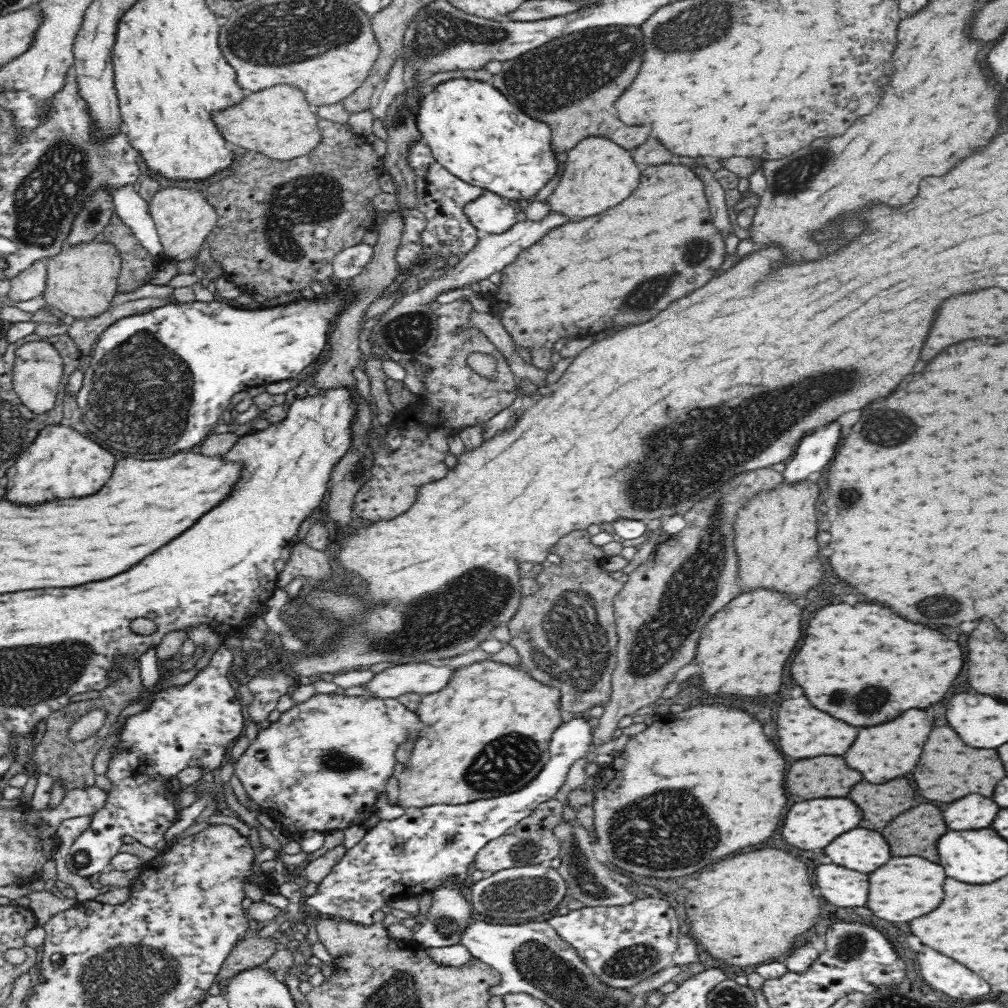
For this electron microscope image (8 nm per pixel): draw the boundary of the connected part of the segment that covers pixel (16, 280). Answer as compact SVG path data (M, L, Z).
M45 259L34 261L32 265L11 278L11 289L8 292L9 300L22 302L22 300L30 300L34 296L43 294L46 275Z

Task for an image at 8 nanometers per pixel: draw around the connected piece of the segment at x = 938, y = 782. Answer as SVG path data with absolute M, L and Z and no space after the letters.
M938 726L932 730L924 746L922 758L918 760L918 766L914 770L914 780L922 796L926 796L928 800L940 800L940 802L954 802L972 792L978 792L990 798L994 794L996 784L1004 776L1006 772L996 750L978 750L978 748L966 746L958 738L956 730L950 726Z

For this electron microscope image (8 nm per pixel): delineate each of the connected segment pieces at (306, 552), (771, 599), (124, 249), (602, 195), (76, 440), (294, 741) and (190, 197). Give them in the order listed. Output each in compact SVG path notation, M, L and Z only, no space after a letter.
M297 539L293 544L288 562L284 565L284 570L278 573L277 586L284 588L294 578L312 578L312 583L319 584L320 580L330 580L332 578L332 569L330 559L324 550L318 550L310 547L305 539Z
M746 590L719 610L702 629L702 634L697 645L700 670L702 670L702 684L710 692L724 692L724 694L744 694L744 696L766 696L780 690L782 672L788 658L798 648L798 640L802 640L802 612L804 606L798 606L794 598L774 590Z
M115 213L105 226L104 240L116 245L121 256L121 272L117 284L118 292L128 292L142 285L142 279L158 263L152 258L133 232Z
M604 135L584 137L568 152L564 164L564 176L547 199L551 210L554 209L570 218L594 216L604 212L606 208L620 204L636 190L640 182L640 170L632 156L632 150L622 148L616 140L611 141Z
M66 424L44 426L17 460L8 469L8 498L34 504L94 494L108 482L116 466L116 458L108 450Z
M333 693L315 694L306 702L295 705L289 711L282 713L280 719L272 722L269 728L260 730L255 741L250 744L235 764L235 773L240 778L247 794L252 798L253 802L257 804L263 812L268 812L280 822L280 826L288 838L294 840L296 836L300 836L300 834L304 834L304 832L308 832L309 830L315 830L316 832L324 834L331 830L344 831L345 828L350 828L350 826L363 824L366 819L374 814L374 804L376 804L378 798L386 792L386 786L388 786L388 782L390 782L390 778L392 778L392 774L394 774L396 750L398 750L400 744L404 744L404 742L416 742L416 740L422 736L422 730L426 730L424 726L426 726L426 722L422 722L416 712L408 710L406 705L402 704L398 699L386 698L386 700L380 700L379 698L366 696L348 697L344 695L334 695Z
M169 187L158 190L149 201L149 213L156 223L163 256L177 262L196 258L206 247L207 237L217 223L217 213L208 199L189 189Z

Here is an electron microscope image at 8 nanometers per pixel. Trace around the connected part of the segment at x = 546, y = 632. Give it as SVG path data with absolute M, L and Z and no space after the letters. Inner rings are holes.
M574 532L562 538L554 552L563 559L561 567L552 564L545 565L537 580L544 588L537 593L525 596L520 604L520 610L507 624L512 635L511 645L516 648L522 658L523 666L544 684L552 684L560 689L561 709L575 715L585 715L591 708L602 706L610 702L611 674L616 659L614 595L622 588L627 577L614 578L614 574L602 573L602 566L606 556L601 548L590 545L588 532Z

